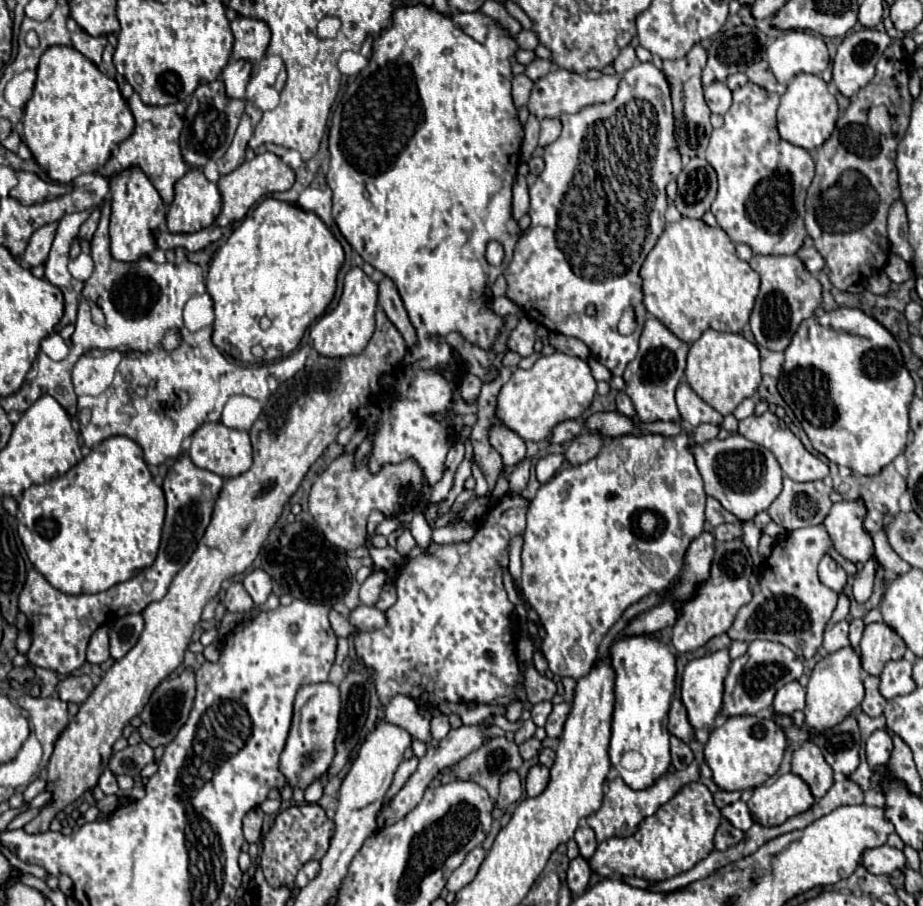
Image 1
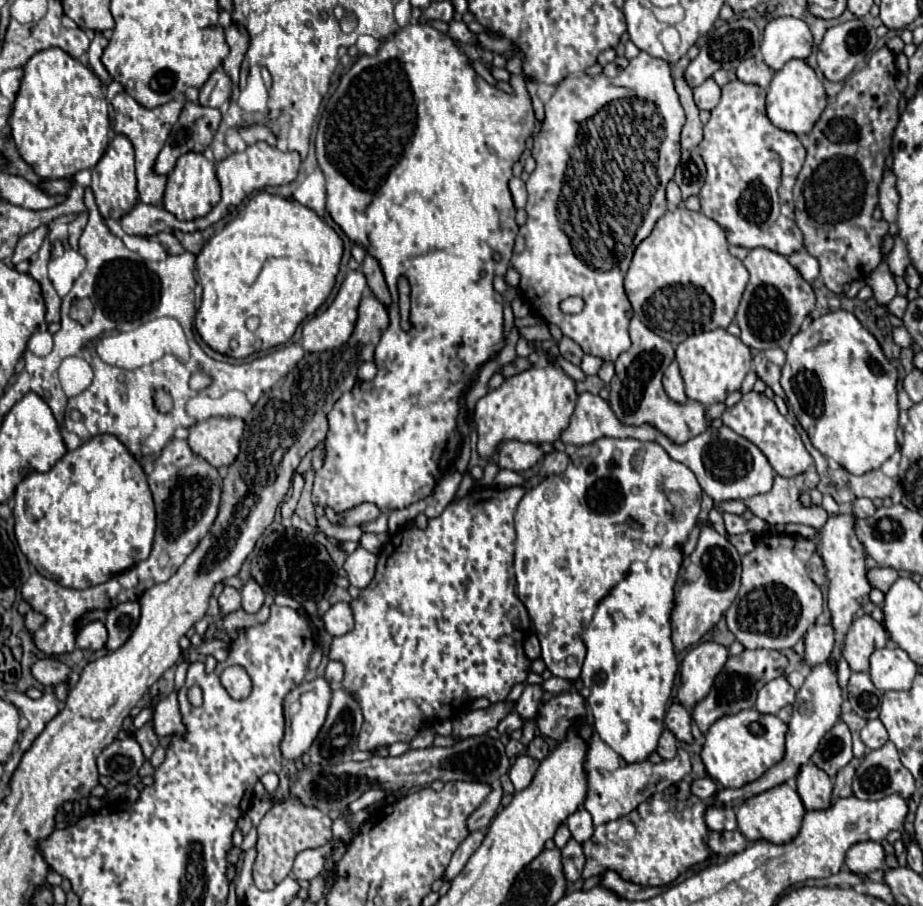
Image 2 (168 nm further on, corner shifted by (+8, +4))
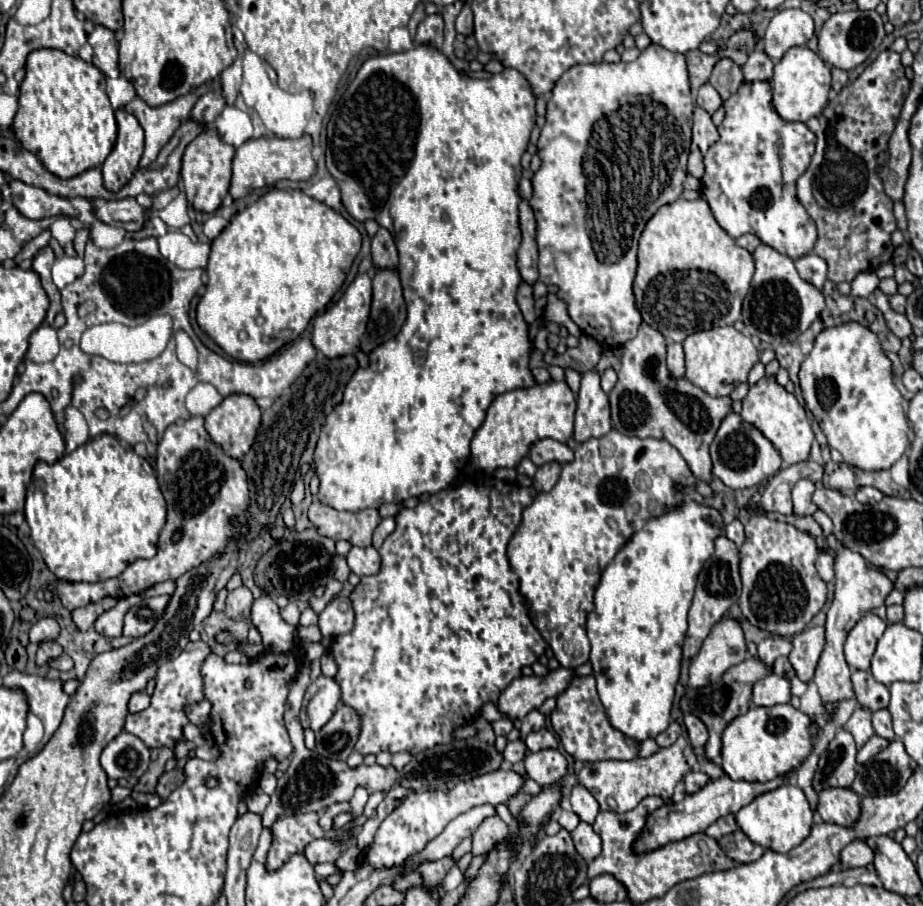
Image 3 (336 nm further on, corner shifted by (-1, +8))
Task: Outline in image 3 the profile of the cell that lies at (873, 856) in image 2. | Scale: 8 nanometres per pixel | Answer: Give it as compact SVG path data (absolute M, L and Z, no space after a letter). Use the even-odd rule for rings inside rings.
M864 840L850 842L840 852L840 864L842 864L844 870L858 868L858 866L868 866L872 860L874 860L874 852L872 852L872 848Z

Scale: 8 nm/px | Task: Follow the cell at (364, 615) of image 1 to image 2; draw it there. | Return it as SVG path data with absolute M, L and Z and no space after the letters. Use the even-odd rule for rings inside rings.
M337 602L333 604L325 616L325 628L329 630L331 636L343 636L347 632L353 630L355 626L355 620L353 620L353 614L351 614L351 606L347 602Z

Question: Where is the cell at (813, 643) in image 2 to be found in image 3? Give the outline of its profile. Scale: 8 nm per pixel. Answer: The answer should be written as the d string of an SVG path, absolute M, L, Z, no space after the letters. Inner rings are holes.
M812 626L792 638L792 650L788 662L802 682L810 682L824 648L824 628Z

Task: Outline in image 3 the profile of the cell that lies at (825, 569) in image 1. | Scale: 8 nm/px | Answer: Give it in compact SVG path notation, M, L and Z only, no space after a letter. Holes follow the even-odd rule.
M820 552L818 562L816 562L818 574L824 582L832 582L834 580L834 556L828 552Z

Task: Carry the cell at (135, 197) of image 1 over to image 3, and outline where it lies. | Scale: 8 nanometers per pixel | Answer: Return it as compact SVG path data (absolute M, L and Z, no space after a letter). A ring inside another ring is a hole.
M124 108L116 110L118 140L110 156L102 164L104 186L108 190L120 190L136 172L144 150L144 130L136 116L128 114Z

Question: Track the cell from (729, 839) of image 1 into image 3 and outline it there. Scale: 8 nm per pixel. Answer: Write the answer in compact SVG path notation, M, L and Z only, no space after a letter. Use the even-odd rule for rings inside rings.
M742 830L726 834L724 838L718 840L718 844L724 850L724 854L728 858L732 858L734 862L738 862L738 864L754 862L754 860L758 860L764 854L764 848L754 844L754 842L750 842L748 836Z

